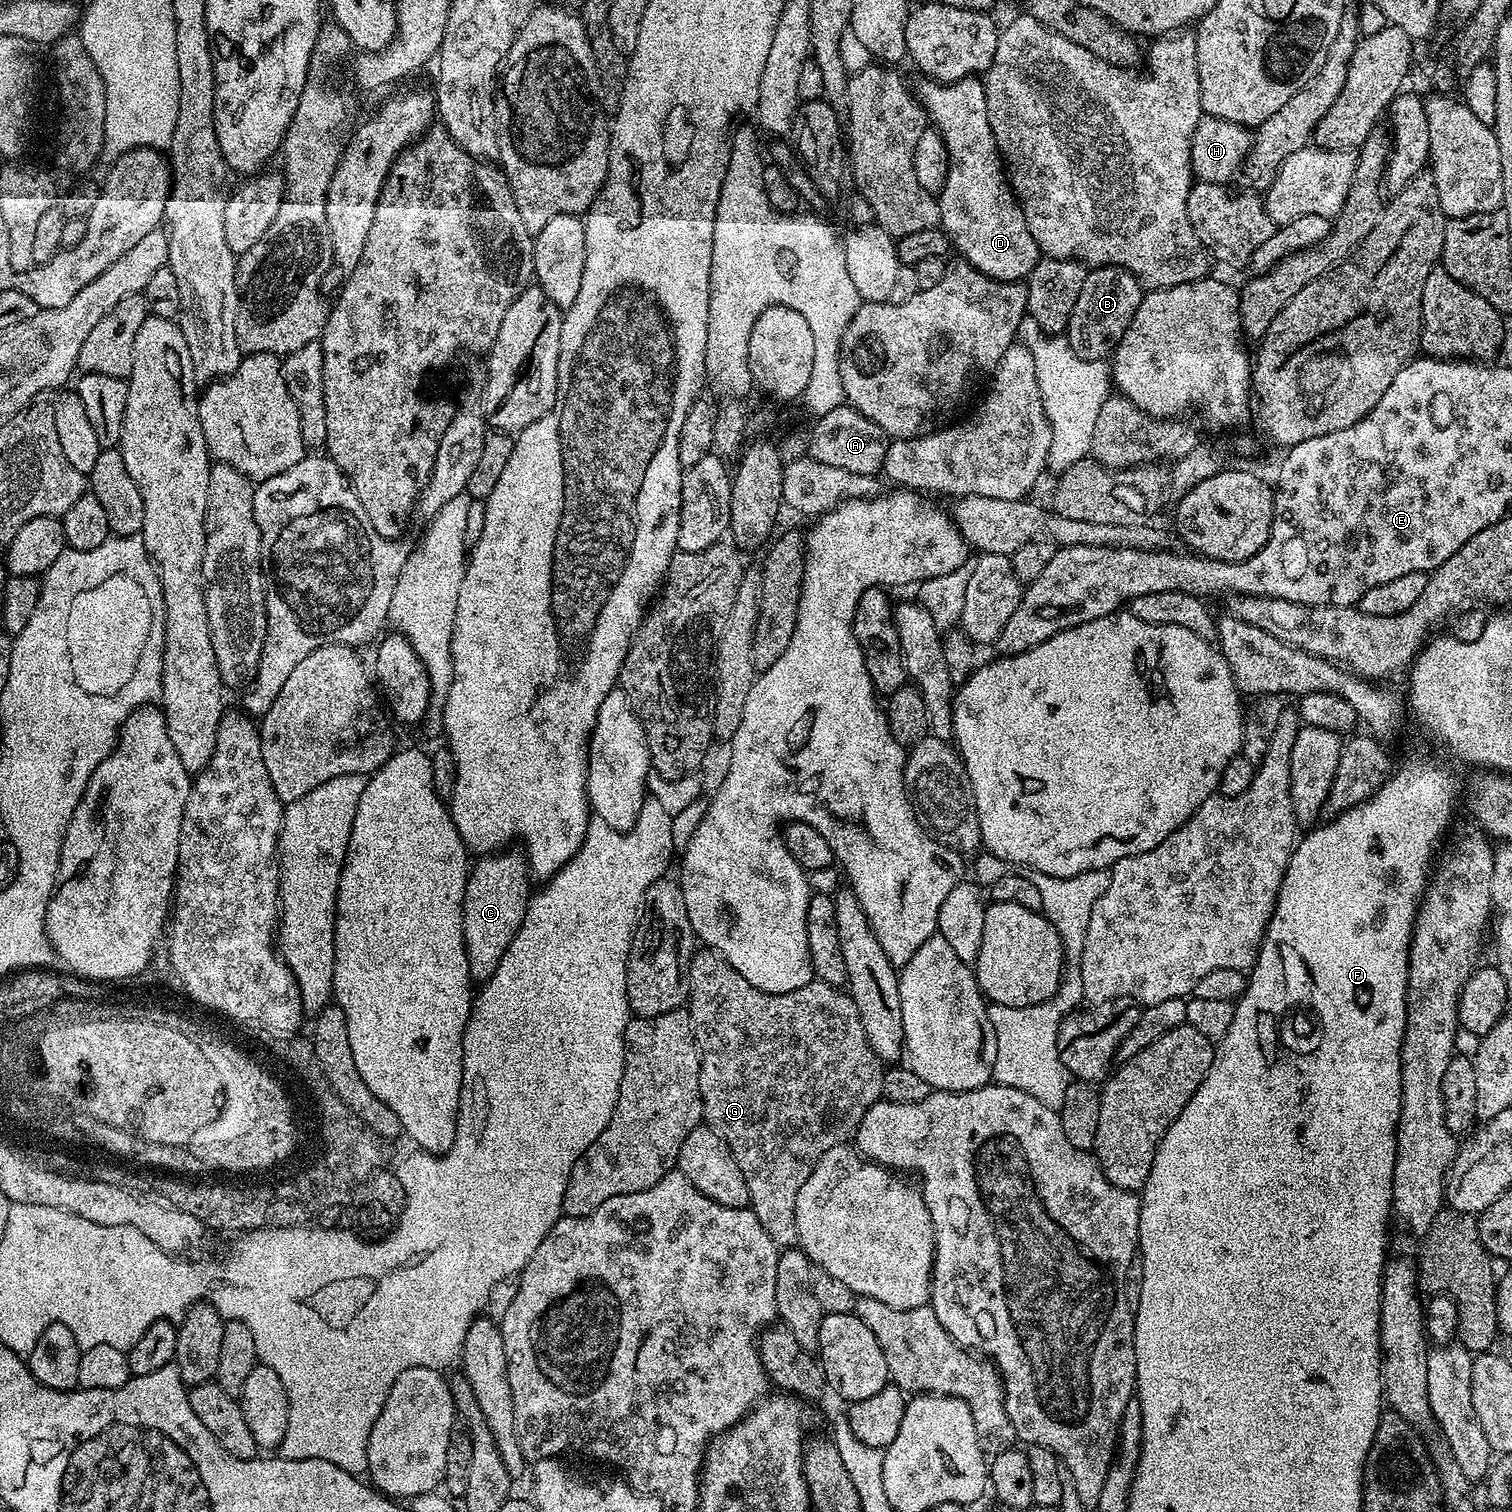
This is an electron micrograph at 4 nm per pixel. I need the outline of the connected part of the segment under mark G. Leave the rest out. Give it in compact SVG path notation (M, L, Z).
M701 947L693 951L692 961L688 967L686 1011L692 1018L696 1049L700 1051L700 1097L704 1103L703 1123L713 1128L726 1142L726 1146L730 1146L730 1154L736 1165L740 1167L740 1173L746 1182L749 1205L758 1218L758 1222L762 1222L762 1230L770 1234L770 1238L781 1250L797 1247L796 1203L798 1202L798 1190L802 1190L802 1182L810 1178L822 1154L834 1146L845 1143L855 1133L866 1110L870 1110L870 1106L881 1099L880 1091L885 1065L880 1057L874 1054L866 1038L866 1030L862 1030L862 1018L858 1014L858 1006L852 1001L847 991L841 990L835 984L827 984L815 978L806 986L786 994L763 992L750 986L750 982L746 982L746 978L742 978L742 974L738 974L738 970L734 970L734 966L730 966L717 952Z

